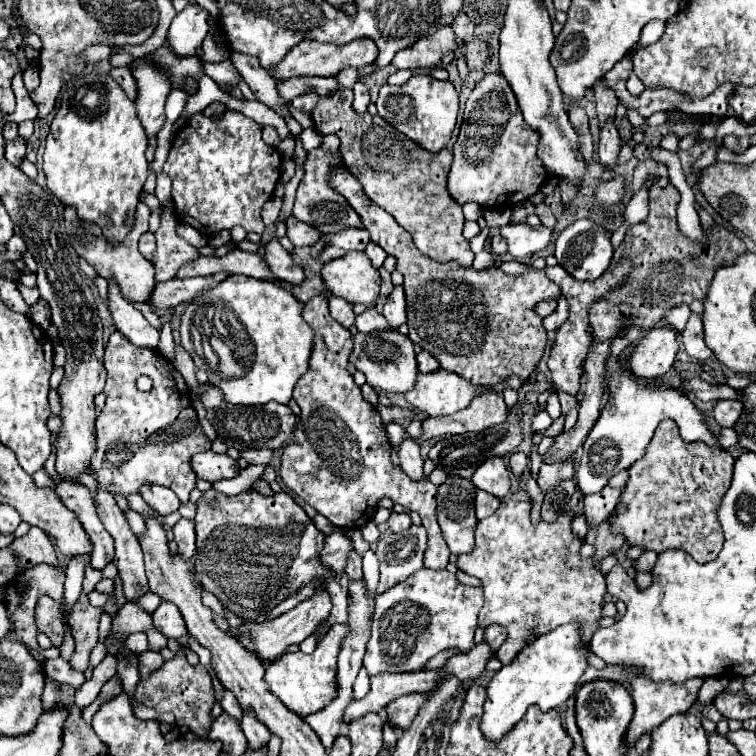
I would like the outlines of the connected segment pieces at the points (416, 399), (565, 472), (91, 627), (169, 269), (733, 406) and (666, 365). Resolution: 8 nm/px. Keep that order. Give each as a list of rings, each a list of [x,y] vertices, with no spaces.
[[[434,370],[430,374],[418,374],[418,384],[414,390],[406,392],[410,406],[430,414],[430,416],[450,416],[464,410],[472,398],[482,394],[486,386],[474,386],[462,376],[448,370]]]
[[[574,456],[558,464],[542,464],[540,474],[538,474],[538,486],[542,488],[542,492],[546,492],[554,488],[560,480],[566,480],[572,476],[574,476]]]
[[[82,592],[78,604],[74,604],[74,608],[70,610],[70,616],[66,616],[76,648],[72,658],[68,660],[68,664],[74,670],[84,672],[88,668],[88,658],[90,658],[90,650],[96,646],[98,642],[98,622],[102,616],[102,608],[94,608],[88,602],[88,596]]]
[[[172,210],[162,212],[162,224],[156,232],[156,252],[150,260],[156,268],[154,278],[156,280],[170,280],[176,278],[176,272],[182,264],[196,260],[200,254],[194,246],[190,246],[186,240],[182,240],[176,234],[176,216]]]
[[[718,400],[714,404],[714,420],[720,426],[732,428],[740,418],[740,414],[742,414],[742,404],[738,404],[738,400]]]
[[[668,326],[654,328],[638,342],[634,352],[630,354],[630,372],[634,372],[634,376],[642,380],[658,378],[672,368],[676,352],[676,332]]]

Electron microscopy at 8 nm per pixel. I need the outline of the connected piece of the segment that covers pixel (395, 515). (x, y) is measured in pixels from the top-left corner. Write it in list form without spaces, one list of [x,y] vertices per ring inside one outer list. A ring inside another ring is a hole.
[[[392,512],[388,518],[388,526],[392,532],[402,532],[406,528],[410,528],[410,516],[406,512]]]

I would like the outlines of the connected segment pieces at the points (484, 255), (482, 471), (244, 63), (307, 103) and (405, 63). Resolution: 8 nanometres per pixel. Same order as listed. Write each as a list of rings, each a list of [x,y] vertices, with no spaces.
[[[484,246],[484,250],[480,254],[476,254],[472,266],[474,268],[490,268],[490,266],[496,266],[496,262],[494,262],[494,258],[492,258],[492,254],[490,254],[490,250],[486,246]]]
[[[498,456],[486,460],[472,474],[472,482],[476,488],[480,488],[484,492],[494,494],[498,498],[504,498],[510,490],[510,472],[506,468],[506,462]]]
[[[230,52],[230,58],[232,58],[232,64],[236,66],[236,70],[240,72],[240,76],[250,86],[250,90],[256,94],[256,98],[260,102],[264,102],[266,106],[270,106],[272,110],[276,110],[280,116],[284,116],[286,122],[288,122],[290,134],[298,136],[302,132],[300,124],[284,108],[288,102],[280,98],[280,94],[276,90],[276,80],[258,64],[258,58],[254,58],[254,56],[242,56],[240,52]]]
[[[308,92],[306,96],[296,96],[290,104],[298,110],[304,110],[304,112],[312,112],[312,108],[316,106],[318,102],[318,96],[314,96],[314,92]]]
[[[450,26],[440,28],[432,36],[424,36],[422,40],[416,40],[410,48],[402,48],[402,52],[396,52],[390,64],[396,66],[398,70],[408,68],[414,74],[428,72],[442,64],[442,56],[446,52],[456,52],[454,32]]]

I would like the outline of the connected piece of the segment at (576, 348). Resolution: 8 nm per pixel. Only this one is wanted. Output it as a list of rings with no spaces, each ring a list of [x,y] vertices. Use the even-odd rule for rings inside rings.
[[[618,260],[616,264],[610,264],[610,268],[598,280],[580,282],[580,280],[572,278],[558,264],[556,266],[546,266],[546,276],[562,288],[562,294],[568,300],[568,320],[558,328],[556,340],[552,344],[552,352],[550,352],[550,358],[548,358],[548,368],[550,368],[550,374],[552,374],[552,382],[556,384],[556,390],[562,390],[562,392],[566,392],[572,396],[578,394],[580,390],[580,378],[583,373],[582,364],[584,364],[588,348],[592,344],[592,338],[586,332],[586,328],[590,326],[590,320],[588,320],[590,304],[594,304],[598,300],[604,300],[612,292],[612,288],[624,284],[626,276],[630,274],[630,268],[632,268],[630,260]]]

